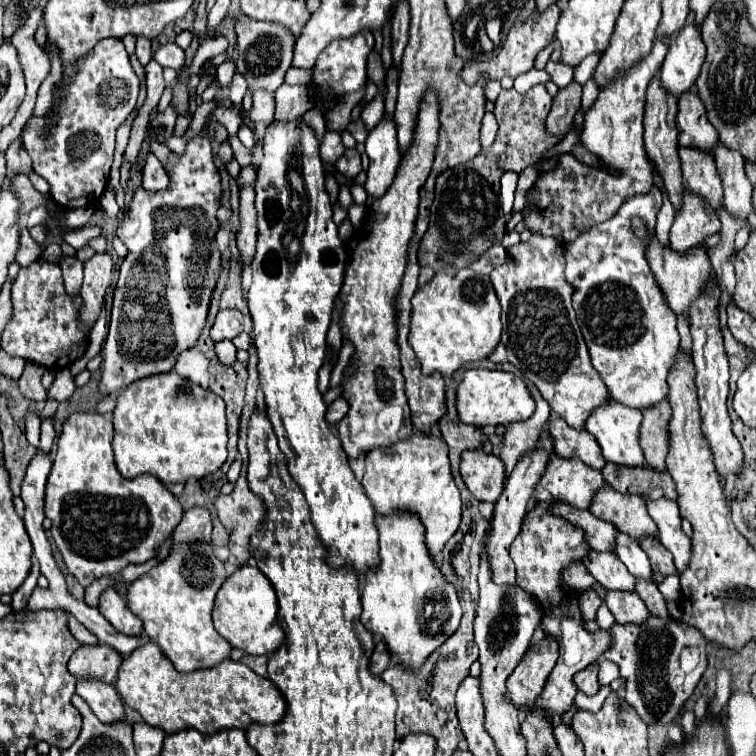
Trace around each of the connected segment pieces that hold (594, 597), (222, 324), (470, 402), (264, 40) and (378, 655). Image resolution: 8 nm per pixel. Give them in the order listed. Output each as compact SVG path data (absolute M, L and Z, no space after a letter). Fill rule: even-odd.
M591 587L583 593L579 593L578 603L581 605L581 613L585 621L593 621L596 618L597 609L603 603L603 599L597 595L597 591Z
M237 309L219 311L213 327L211 327L211 339L223 341L223 339L235 339L243 331L243 313Z
M467 369L455 391L457 413L463 423L483 427L483 425L507 425L513 421L525 421L535 411L535 401L527 385L507 371L491 369Z
M239 15L235 21L235 31L239 45L239 55L235 57L237 71L247 79L247 85L253 91L261 87L267 91L277 91L283 85L283 77L293 59L295 41L289 37L289 29L285 29L285 25L277 25L275 21L253 21L245 15Z
M379 641L379 643L375 645L373 655L371 655L371 671L373 671L375 675L381 675L381 673L387 669L387 665L389 665L389 663L391 663L389 651L385 649L385 643L383 643L383 641Z

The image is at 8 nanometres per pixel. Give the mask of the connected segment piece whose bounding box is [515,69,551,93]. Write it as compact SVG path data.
M531 69L529 73L523 73L521 77L515 79L515 91L519 93L527 93L533 85L537 83L547 83L551 77L547 75L547 71L537 71L537 69Z

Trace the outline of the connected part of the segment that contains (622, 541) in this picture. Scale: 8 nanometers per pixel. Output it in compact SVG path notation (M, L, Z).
M617 531L617 537L615 537L615 555L625 563L625 567L629 569L631 575L643 577L643 579L651 581L649 559L647 559L645 551L639 547L639 543L633 541L633 537Z

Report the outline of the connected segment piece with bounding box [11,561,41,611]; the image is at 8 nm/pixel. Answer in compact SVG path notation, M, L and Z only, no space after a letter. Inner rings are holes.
M33 561L33 567L31 567L31 571L29 571L29 575L27 575L27 581L21 583L21 587L13 593L13 601L11 601L13 611L23 611L23 609L27 609L27 599L29 599L31 591L35 589L39 575L41 575L39 565L37 565L37 561Z

